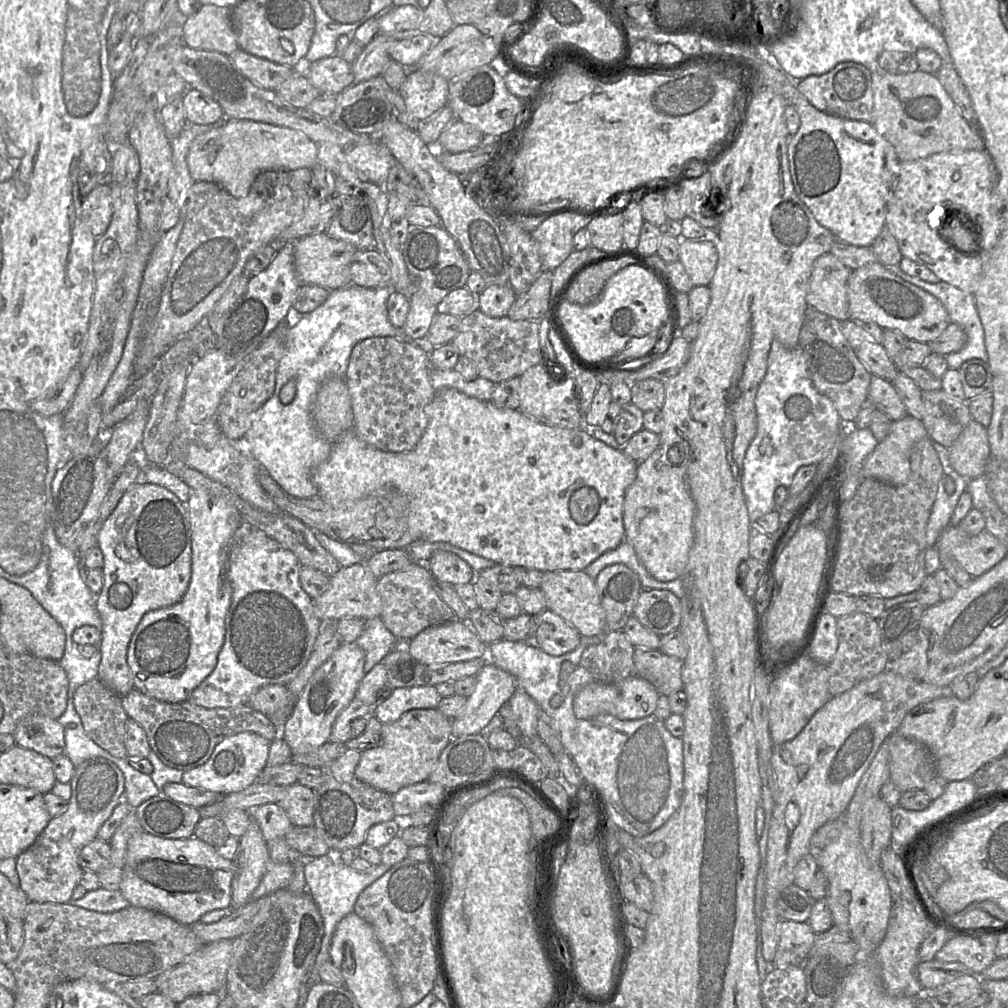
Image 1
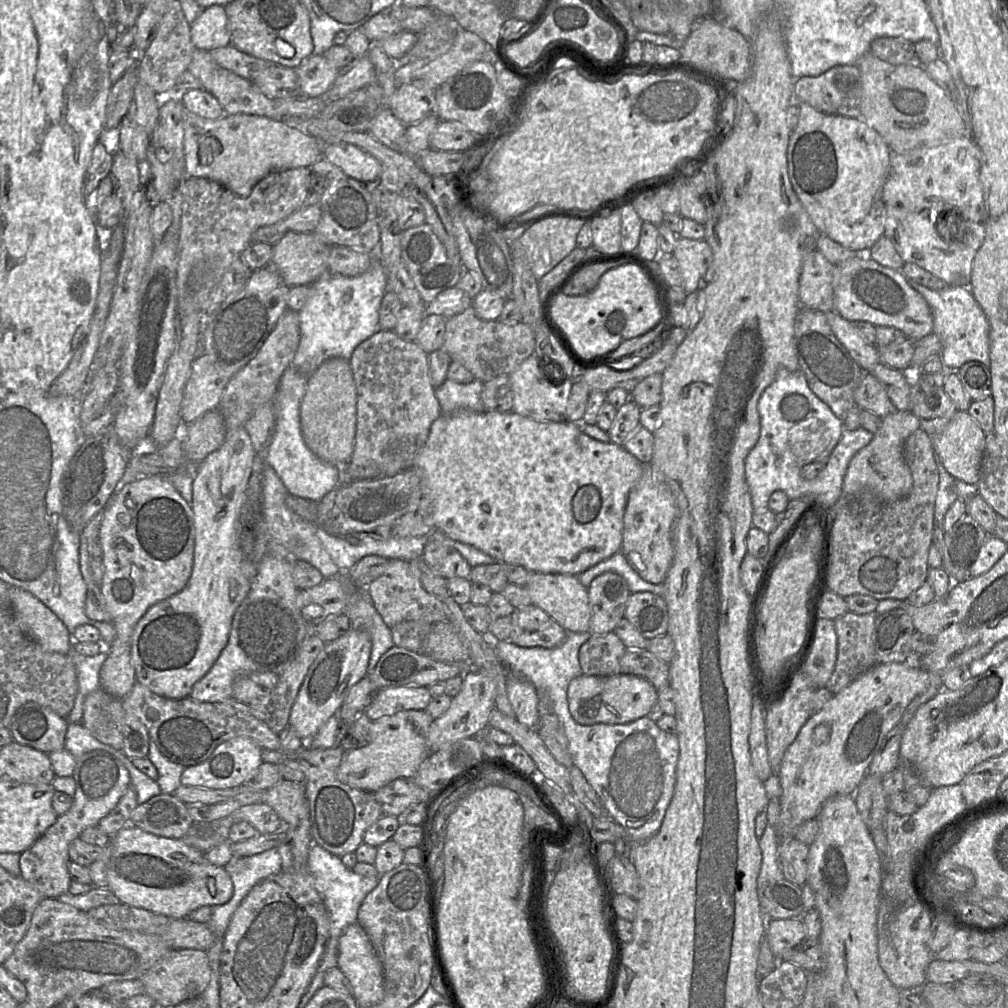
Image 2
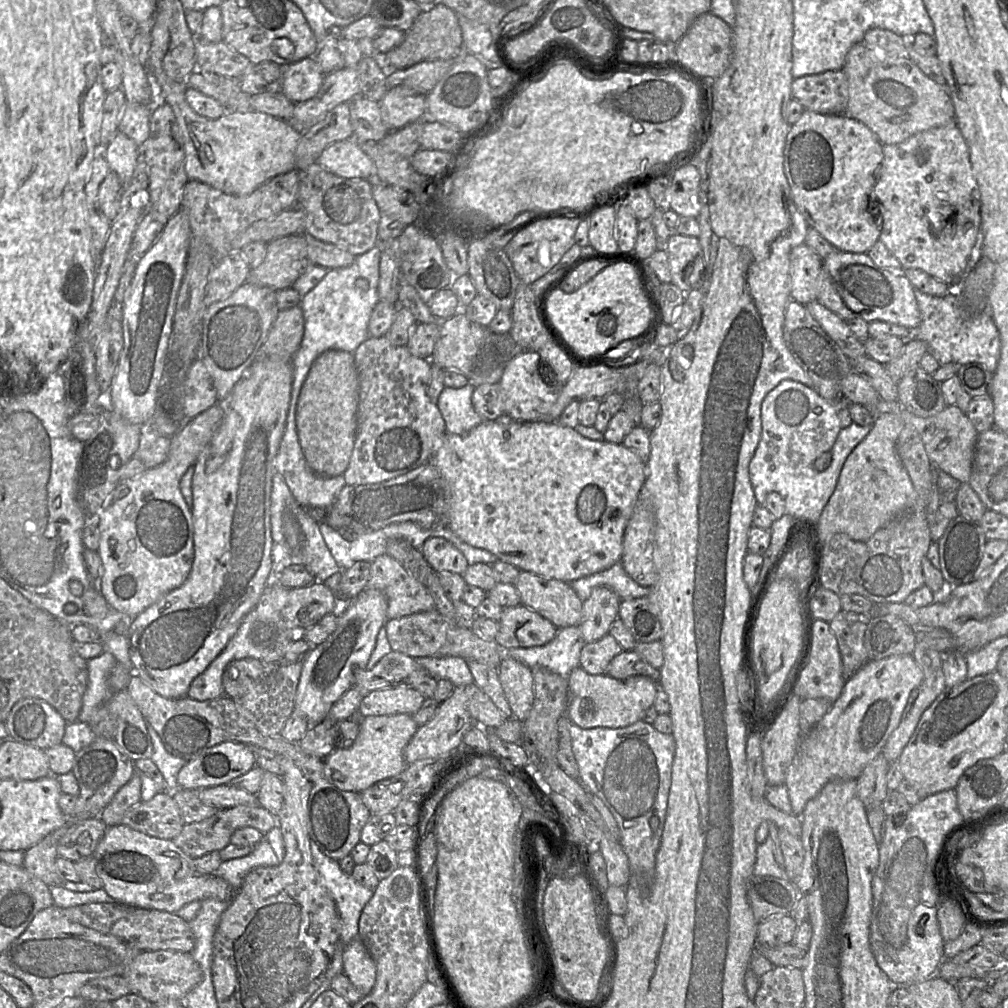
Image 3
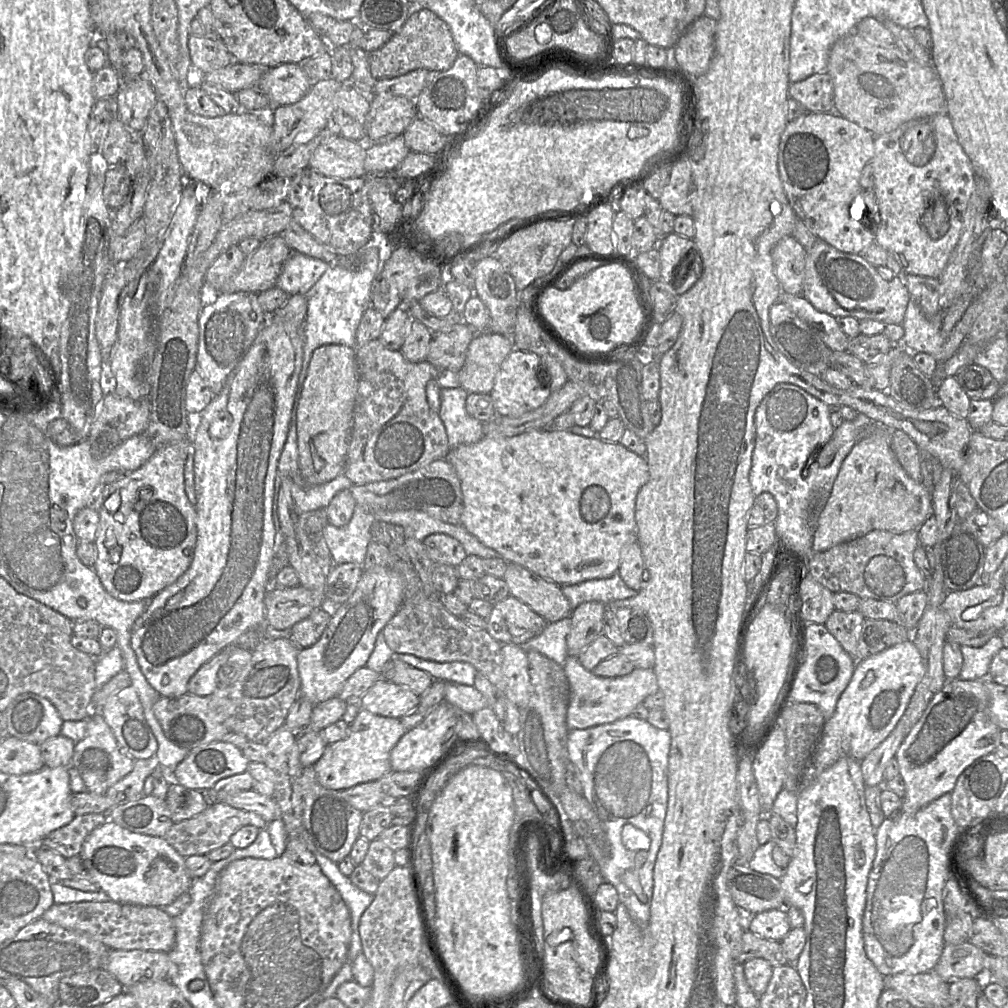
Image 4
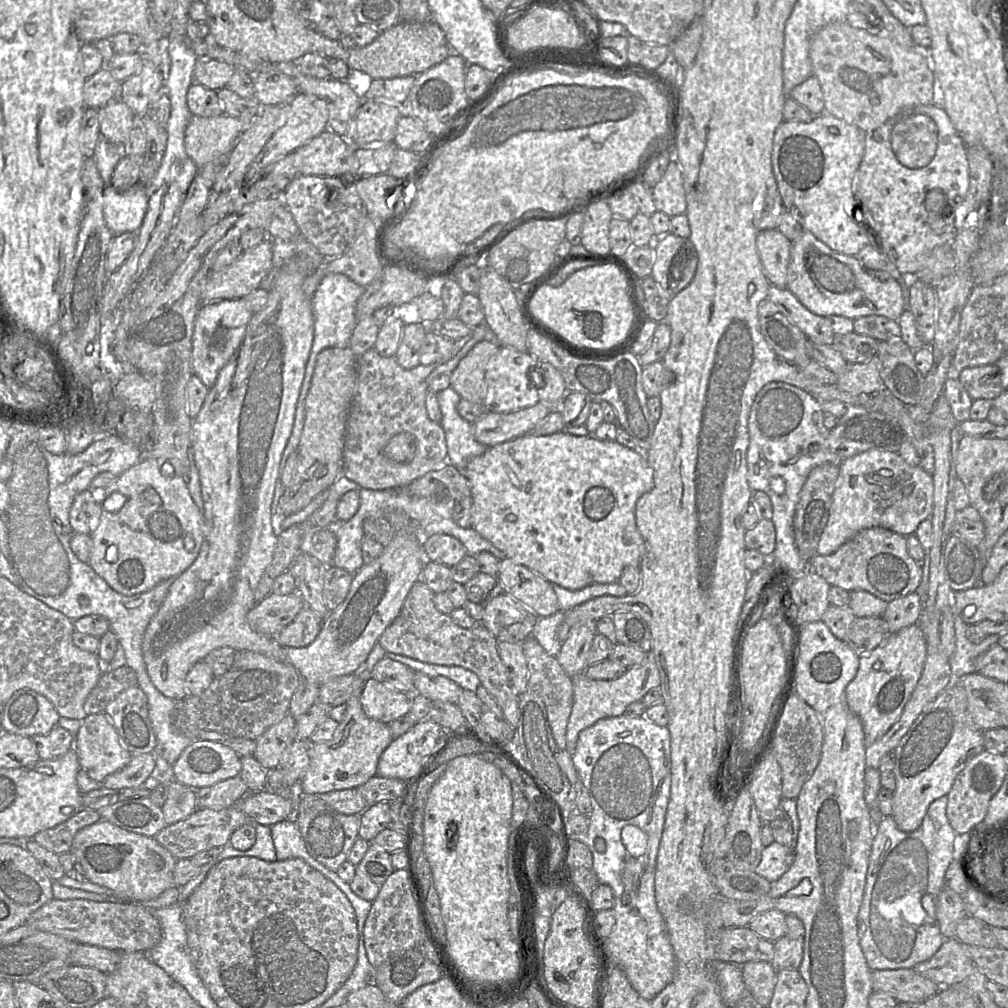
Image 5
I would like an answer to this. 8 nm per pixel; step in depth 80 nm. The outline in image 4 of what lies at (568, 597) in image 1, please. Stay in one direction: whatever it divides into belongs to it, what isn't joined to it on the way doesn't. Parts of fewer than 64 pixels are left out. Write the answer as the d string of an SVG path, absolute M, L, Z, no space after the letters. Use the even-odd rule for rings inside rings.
M508 563L503 580L510 595L526 604L547 623L571 615L573 609L558 584L513 563Z

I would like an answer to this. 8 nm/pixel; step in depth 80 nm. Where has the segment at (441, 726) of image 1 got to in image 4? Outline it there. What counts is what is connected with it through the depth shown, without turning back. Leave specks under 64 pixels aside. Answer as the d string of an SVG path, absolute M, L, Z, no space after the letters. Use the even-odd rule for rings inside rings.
M359 708L348 736L327 744L322 757L314 764L318 782L327 789L342 791L353 786L377 781L392 772L390 753L408 730L398 718L378 716Z

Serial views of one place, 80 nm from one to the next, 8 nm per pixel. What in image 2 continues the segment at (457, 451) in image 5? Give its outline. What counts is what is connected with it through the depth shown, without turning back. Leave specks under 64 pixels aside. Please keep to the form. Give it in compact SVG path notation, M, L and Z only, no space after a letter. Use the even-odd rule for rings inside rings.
M446 379L435 391L443 414L452 414L461 410L473 412L484 411L481 392L484 383L473 380L470 383L459 383Z

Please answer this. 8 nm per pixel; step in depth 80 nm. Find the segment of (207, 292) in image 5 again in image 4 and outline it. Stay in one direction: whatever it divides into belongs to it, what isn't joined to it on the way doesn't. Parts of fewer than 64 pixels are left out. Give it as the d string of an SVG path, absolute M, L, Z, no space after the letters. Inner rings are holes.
M279 235L261 240L259 247L245 257L242 268L225 284L221 293L240 291L259 293L275 287L292 252Z

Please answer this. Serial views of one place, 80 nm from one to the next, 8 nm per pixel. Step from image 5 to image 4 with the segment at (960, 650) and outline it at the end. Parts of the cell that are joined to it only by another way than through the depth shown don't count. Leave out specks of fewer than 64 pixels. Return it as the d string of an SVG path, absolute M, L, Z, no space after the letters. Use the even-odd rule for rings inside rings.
M1000 634L993 636L980 647L960 646L963 666L958 678L961 680L988 679L991 661L1003 647Z

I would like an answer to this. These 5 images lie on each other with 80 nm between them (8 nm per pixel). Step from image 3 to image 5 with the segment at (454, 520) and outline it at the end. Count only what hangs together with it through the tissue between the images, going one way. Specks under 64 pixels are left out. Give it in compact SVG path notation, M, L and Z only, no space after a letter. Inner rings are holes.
M565 430L545 436L527 433L495 446L487 447L483 454L471 459L460 471L468 480L473 499L471 528L497 549L504 552L506 558L536 572L551 584L557 584L567 590L575 591L592 584L614 583L619 581L626 567L638 567L640 565L645 553L645 543L636 525L635 507L637 500L654 486L653 470L647 462L645 453L640 450L632 450L617 441L600 440L594 435L571 435Z

